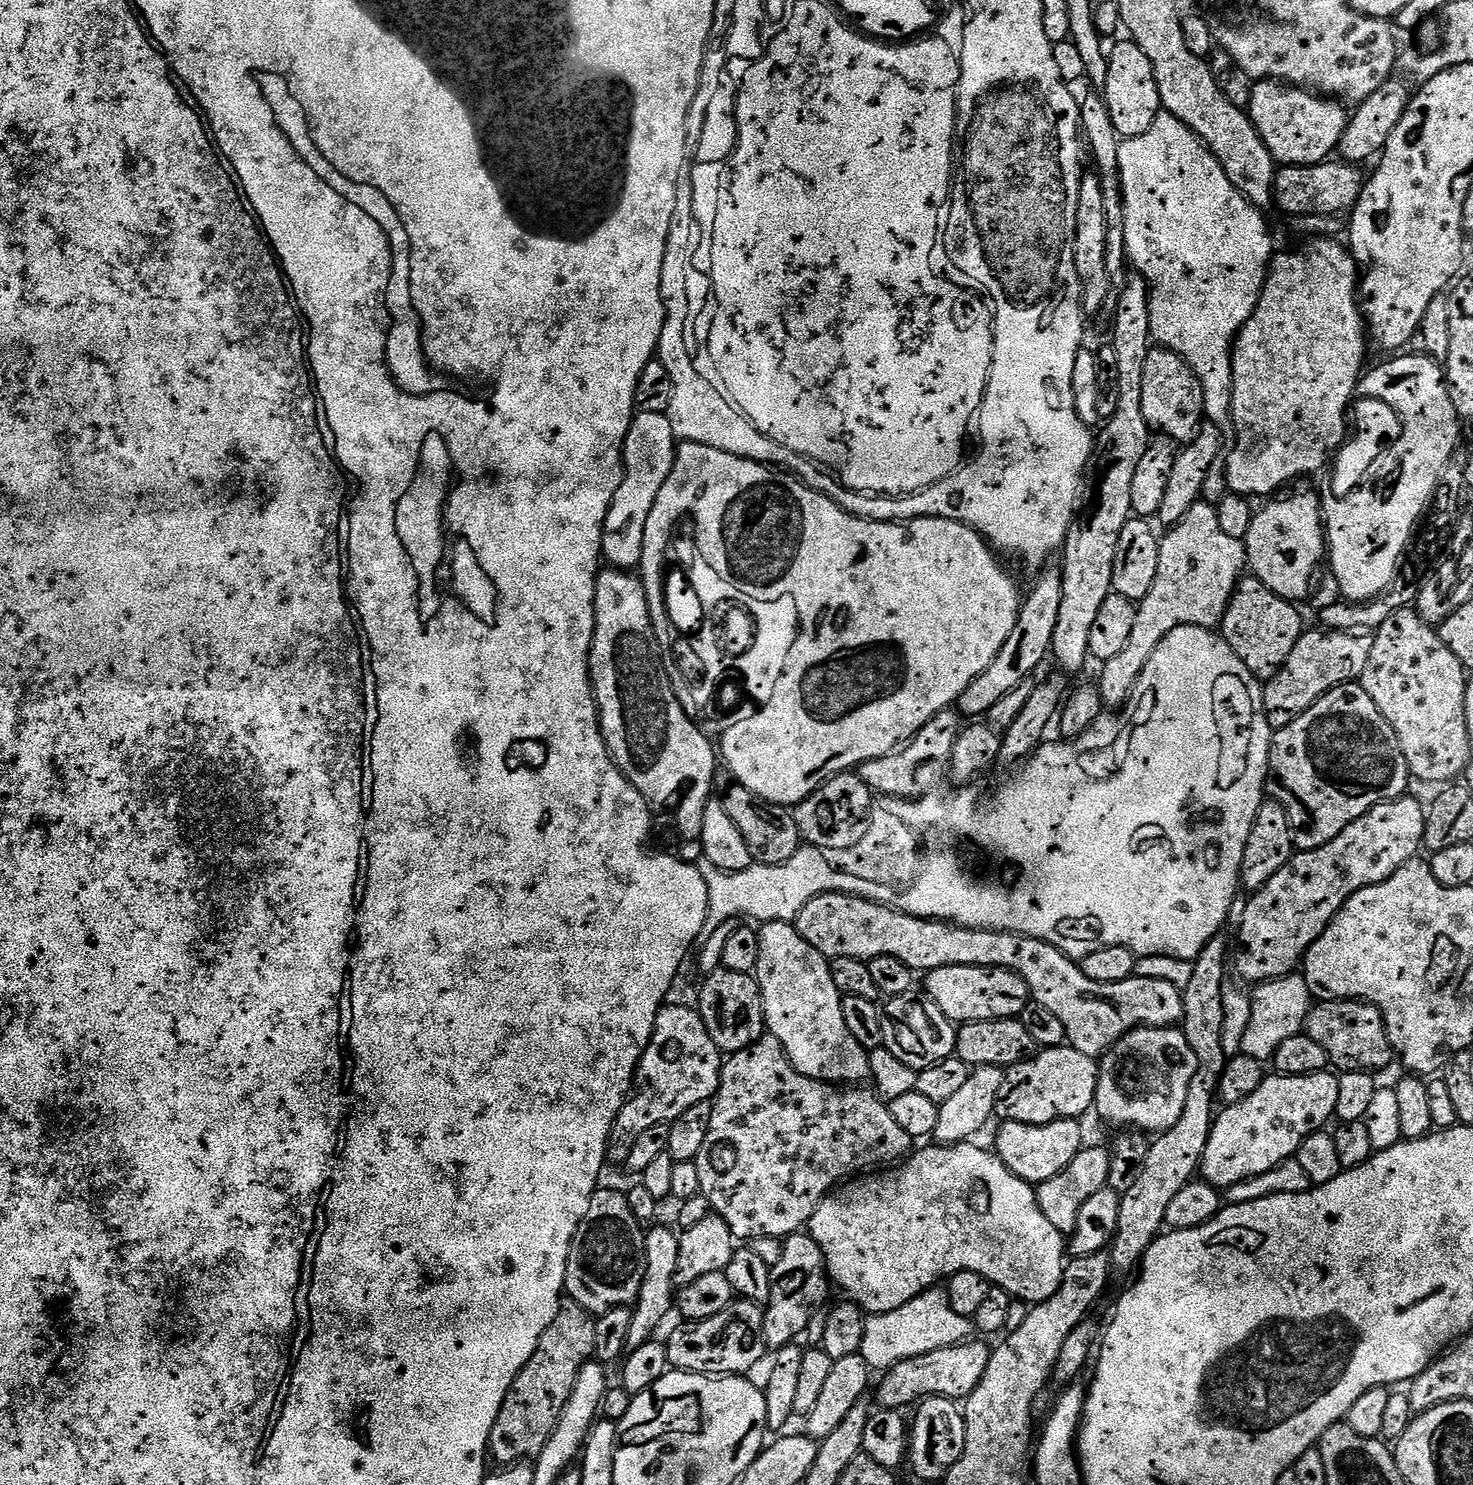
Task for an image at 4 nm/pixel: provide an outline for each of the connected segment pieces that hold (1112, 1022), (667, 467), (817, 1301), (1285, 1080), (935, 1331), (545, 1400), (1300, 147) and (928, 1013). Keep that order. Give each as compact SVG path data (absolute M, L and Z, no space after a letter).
M828 892L822 893L821 896L813 898L807 902L801 912L796 916L794 921L798 934L802 934L802 938L806 938L806 942L810 942L810 946L814 946L814 950L818 950L829 961L834 958L858 958L859 960L873 960L879 956L893 956L902 962L906 962L906 966L912 969L916 974L927 974L938 970L942 966L982 966L983 968L1005 968L1011 972L1016 972L1026 983L1035 1003L1047 1006L1052 1013L1062 1021L1062 1026L1066 1030L1066 1041L1074 1050L1078 1050L1082 1054L1093 1058L1099 1058L1105 1052L1109 1052L1119 1040L1128 1032L1133 1032L1135 1028L1171 1028L1179 1025L1184 1018L1184 994L1178 986L1170 986L1170 982L1162 982L1162 978L1142 978L1141 976L1131 976L1129 980L1122 982L1090 982L1090 978L1086 978L1086 974L1082 974L1079 963L1073 957L1067 956L1062 950L1058 950L1050 942L1039 940L1033 936L1023 936L1021 932L995 932L994 930L978 930L977 928L964 928L960 924L953 924L946 920L923 920L917 916L911 916L905 912L898 912L895 908L888 907L887 904L880 903L879 899L868 900L865 896L851 896L845 892Z
M636 412L633 415L632 425L624 439L624 480L614 494L614 502L610 502L600 543L603 559L611 567L639 569L646 518L650 518L650 510L658 498L658 490L662 490L666 478L670 478L677 447L675 427L668 421L665 413Z
M804 1230L783 1241L778 1262L771 1265L771 1270L770 1298L764 1308L764 1343L775 1350L797 1343L807 1333L814 1314L828 1300L830 1277L818 1242Z
M1328 1070L1305 1076L1265 1075L1262 1086L1258 1086L1250 1098L1227 1105L1224 1113L1221 1111L1213 1119L1200 1163L1203 1179L1227 1190L1293 1159L1307 1136L1321 1131L1327 1125L1324 1123L1335 1117L1339 1081L1339 1075Z
M943 1287L928 1288L918 1298L906 1302L906 1306L898 1306L898 1310L869 1315L866 1338L858 1354L869 1368L883 1374L903 1360L967 1341L970 1336L968 1324L969 1321L958 1315L954 1306L950 1306L950 1298Z
M568 1302L561 1307L559 1314L550 1322L546 1334L538 1342L538 1350L526 1362L526 1366L514 1378L506 1398L502 1402L502 1410L498 1410L498 1418L494 1422L494 1430L490 1430L488 1439L488 1456L497 1460L497 1465L511 1466L535 1461L542 1454L546 1442L550 1442L550 1434L558 1426L562 1412L566 1410L566 1402L570 1402L570 1394L574 1394L574 1384L578 1382L578 1374L595 1357L594 1330L597 1317L582 1306Z
M1257 80L1251 87L1252 93L1246 103L1248 117L1254 122L1262 142L1266 142L1266 150L1270 150L1277 165L1322 164L1339 149L1340 139L1350 119L1349 109L1343 103L1303 88L1294 88L1291 84L1282 84L1279 80Z
M923 990L891 997L882 1008L884 1047L901 1062L906 1062L906 1066L917 1070L929 1068L953 1056L957 1031L957 1025L948 1020L942 1010L938 1010L938 1002L934 1002L934 998L930 998Z

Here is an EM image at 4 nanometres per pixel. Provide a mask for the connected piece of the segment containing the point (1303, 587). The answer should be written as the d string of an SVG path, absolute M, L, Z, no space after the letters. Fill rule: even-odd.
M1304 492L1301 496L1288 496L1285 500L1273 499L1264 509L1257 511L1250 522L1250 534L1244 539L1248 549L1247 567L1251 575L1259 578L1274 594L1293 602L1308 596L1312 575L1320 560L1326 556L1324 514L1319 495Z

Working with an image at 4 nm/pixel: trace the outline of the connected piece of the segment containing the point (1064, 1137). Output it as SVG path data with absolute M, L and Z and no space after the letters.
M1079 1119L1055 1120L1049 1124L1023 1124L1006 1120L996 1132L994 1151L1014 1175L1035 1186L1066 1170L1080 1149L1085 1147L1086 1140L1080 1123Z

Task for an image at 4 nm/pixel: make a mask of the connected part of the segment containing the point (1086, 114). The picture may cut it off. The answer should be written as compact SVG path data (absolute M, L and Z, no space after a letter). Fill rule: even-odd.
M1092 94L1085 100L1079 101L1080 106L1080 131L1083 139L1092 143L1092 154L1096 158L1095 171L1100 177L1102 186L1102 199L1106 205L1106 222L1108 233L1106 234L1106 266L1113 270L1119 270L1126 264L1126 234L1124 233L1124 190L1122 187L1122 157L1120 146L1122 138L1114 130L1114 118L1110 118L1108 103L1103 95Z

